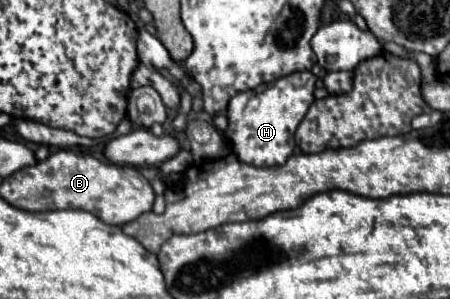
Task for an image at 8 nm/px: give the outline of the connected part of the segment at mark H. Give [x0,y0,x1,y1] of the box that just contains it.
[225,71,315,167]

